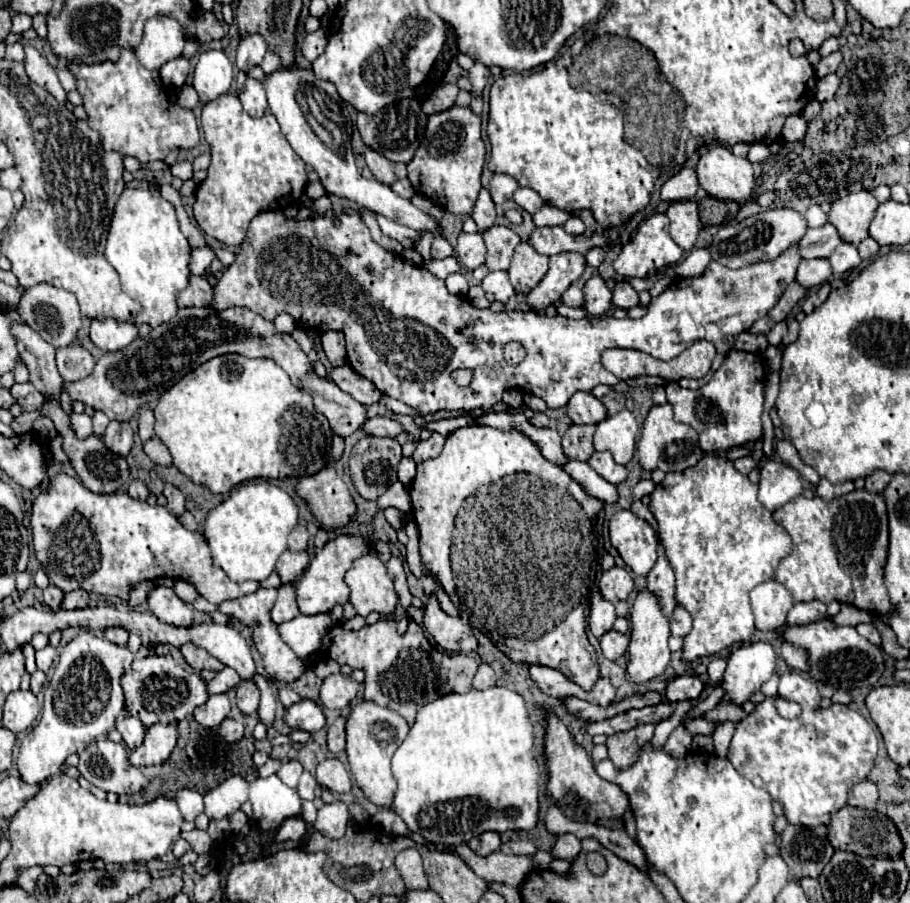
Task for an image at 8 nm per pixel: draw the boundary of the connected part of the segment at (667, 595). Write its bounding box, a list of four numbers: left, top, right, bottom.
[647,546,677,618]

